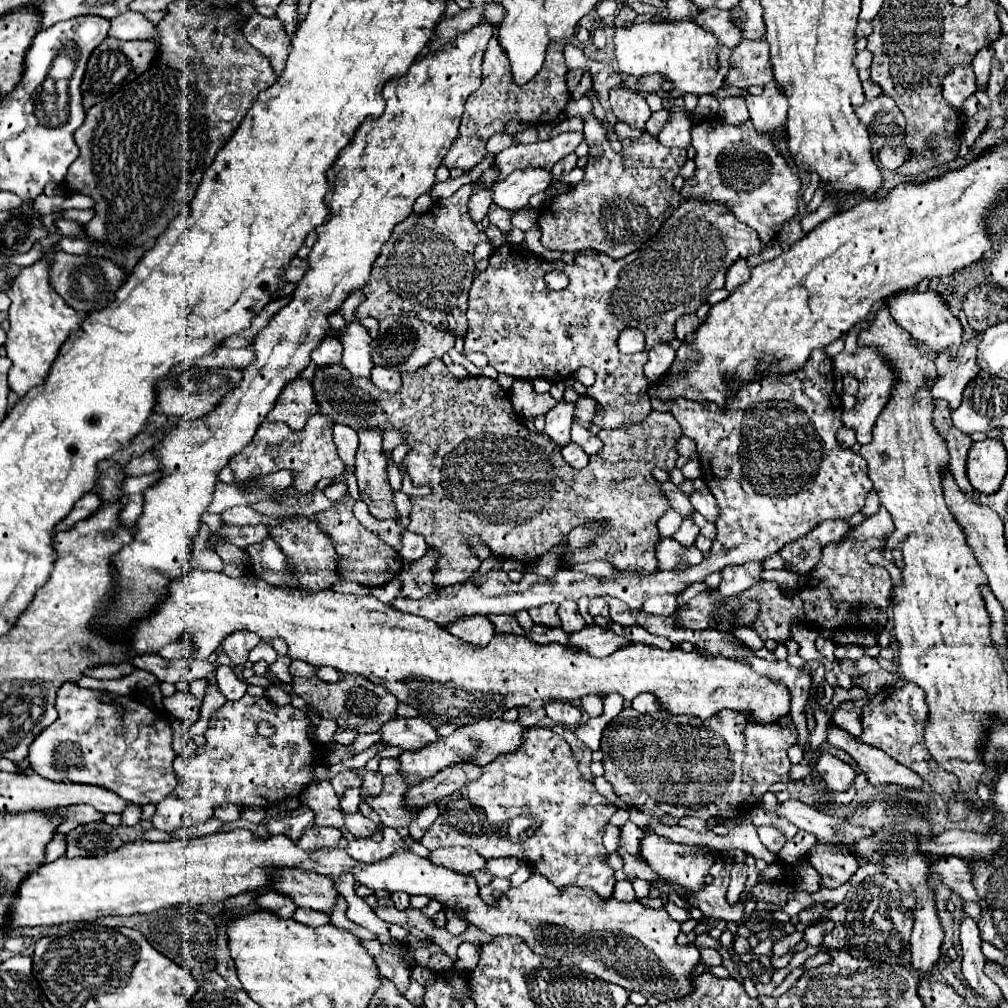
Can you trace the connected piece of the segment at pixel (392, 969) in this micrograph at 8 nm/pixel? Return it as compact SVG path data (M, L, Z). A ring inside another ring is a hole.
M397 942L385 944L383 952L375 958L375 962L377 962L381 976L393 980L399 988L399 993L405 995L409 988L409 966L405 960L395 956L395 948L397 948Z

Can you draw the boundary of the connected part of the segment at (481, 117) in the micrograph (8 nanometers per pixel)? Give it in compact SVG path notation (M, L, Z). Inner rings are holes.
M493 36L483 56L483 82L479 90L471 94L471 98L465 104L459 134L453 146L449 148L447 156L443 158L443 166L447 166L449 170L457 168L461 172L473 170L473 166L481 162L481 148L485 148L487 140L493 134L503 132L505 124L511 120L533 122L533 124L545 124L555 120L565 110L565 104L571 98L567 90L565 74L567 74L567 66L563 58L563 44L551 42L551 46L547 46L547 56L539 74L535 74L535 78L525 86L515 86L515 82L511 82L511 62L507 62L507 56L503 54L499 40Z

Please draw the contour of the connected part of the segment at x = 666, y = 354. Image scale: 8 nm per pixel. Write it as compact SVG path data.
M655 344L649 350L649 362L645 364L645 376L649 378L649 382L657 382L661 376L665 376L673 360L675 350L671 348L671 344Z

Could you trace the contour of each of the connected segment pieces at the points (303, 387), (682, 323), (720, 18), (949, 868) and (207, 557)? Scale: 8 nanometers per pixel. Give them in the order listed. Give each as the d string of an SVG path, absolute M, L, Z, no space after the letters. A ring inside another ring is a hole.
M295 378L295 380L291 380L291 382L283 388L283 392L281 392L279 398L277 398L275 408L267 414L267 420L285 422L291 430L297 432L297 430L303 430L303 426L305 426L305 422L309 420L311 412L317 412L317 410L319 410L319 404L315 402L315 392L311 390L311 382L305 380L305 378Z
M685 314L683 318L679 318L679 322L675 324L675 334L679 340L683 340L687 334L695 332L701 326L703 320L699 320L695 314Z
M703 10L697 16L697 22L711 30L719 42L723 42L729 48L735 48L739 42L743 42L743 34L739 34L739 28L735 26L735 22L731 22L729 10Z
M955 856L939 858L937 862L931 864L931 872L939 874L943 884L947 884L963 900L979 902L979 894L975 886L971 886L971 862L955 858Z
M201 522L201 528L199 528L199 534L195 536L193 540L193 554L190 561L191 566L199 566L199 568L207 568L207 570L222 572L223 561L217 554L211 554L211 550L207 550L205 542L207 542L207 534L211 534L209 526L205 522ZM217 560L217 562L211 562Z

